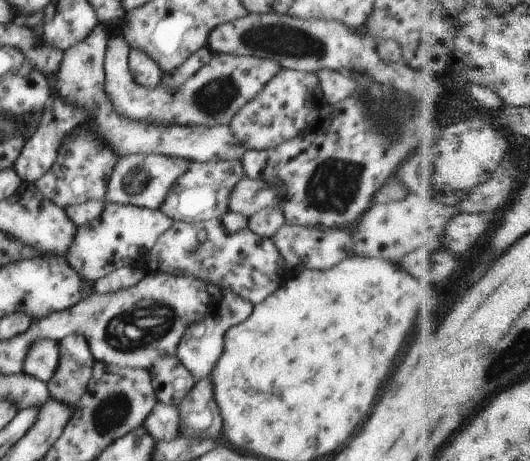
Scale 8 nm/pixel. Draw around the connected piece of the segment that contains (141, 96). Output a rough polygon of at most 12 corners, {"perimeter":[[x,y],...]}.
{"perimeter":[[112,30],[106,92],[132,122],[229,125],[282,69],[213,53],[178,88],[144,88]]}

